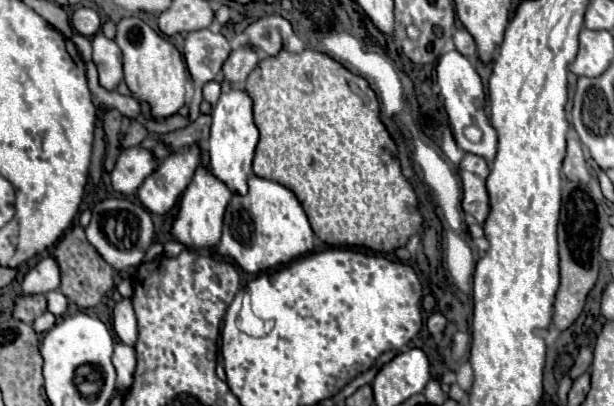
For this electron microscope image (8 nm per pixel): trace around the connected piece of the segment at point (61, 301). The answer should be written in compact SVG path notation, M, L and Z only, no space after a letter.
M60 290L48 292L46 298L48 298L48 310L50 310L54 316L62 316L62 314L68 310L68 298L66 298Z

